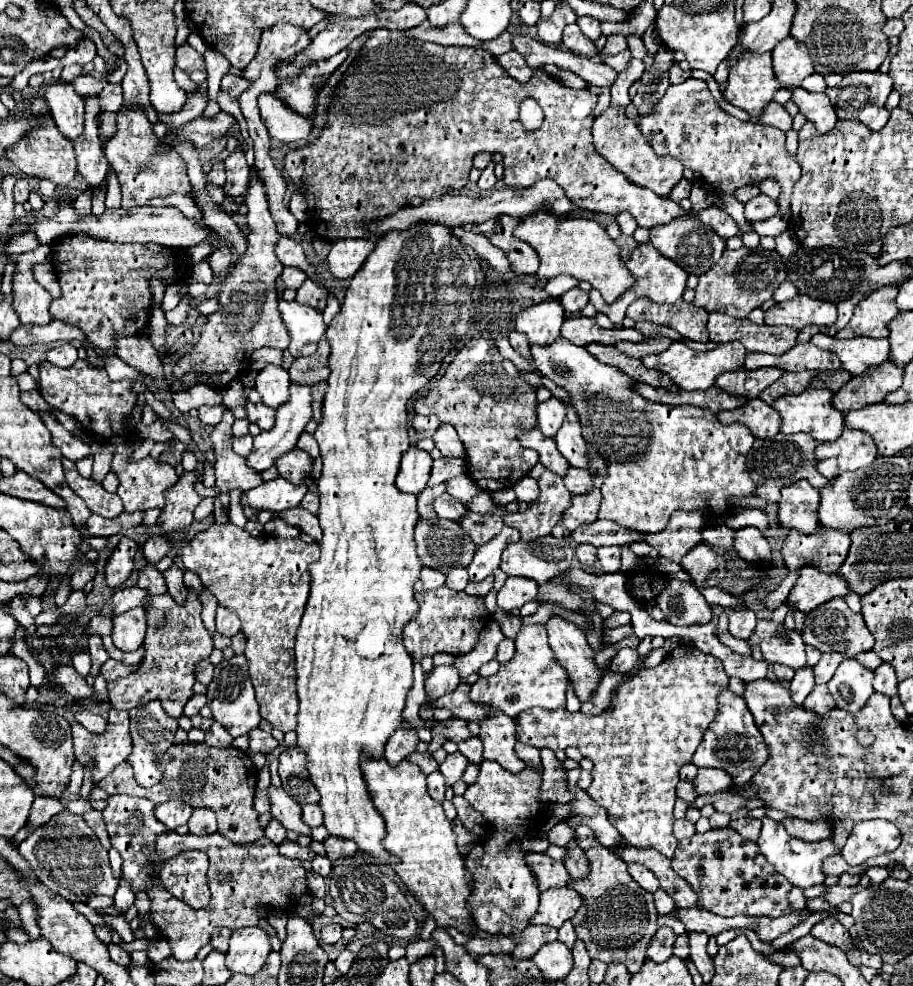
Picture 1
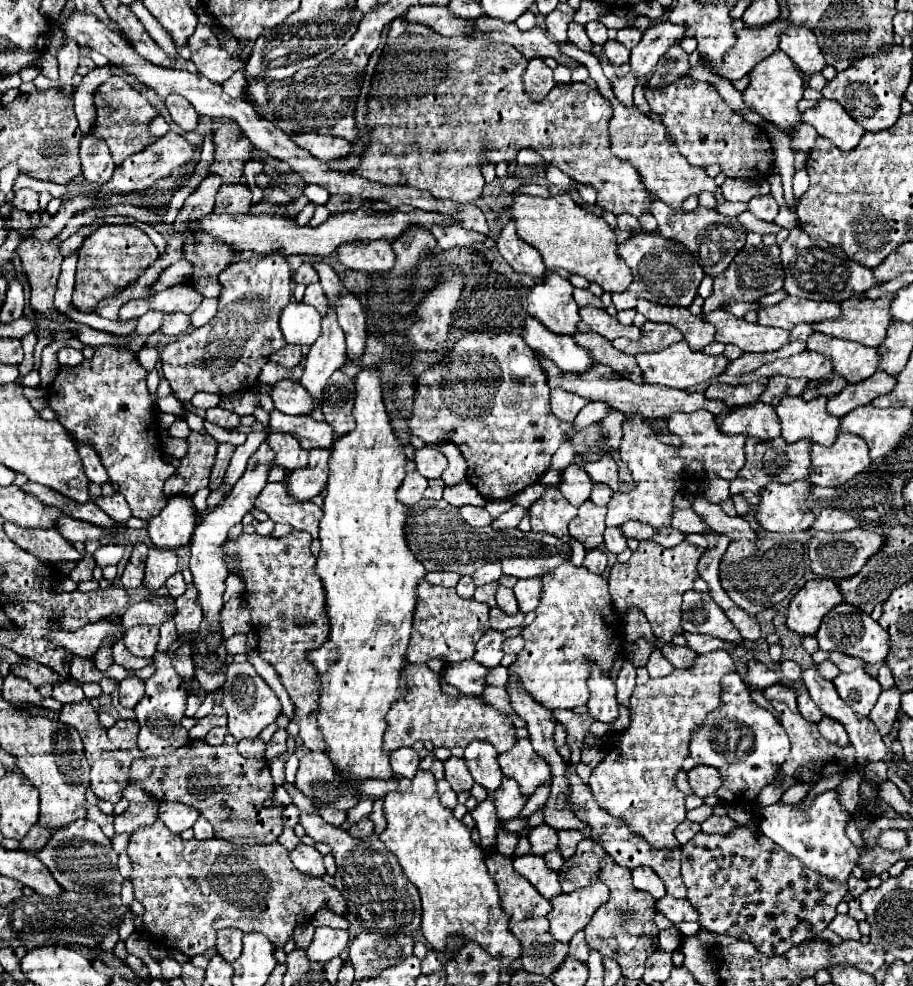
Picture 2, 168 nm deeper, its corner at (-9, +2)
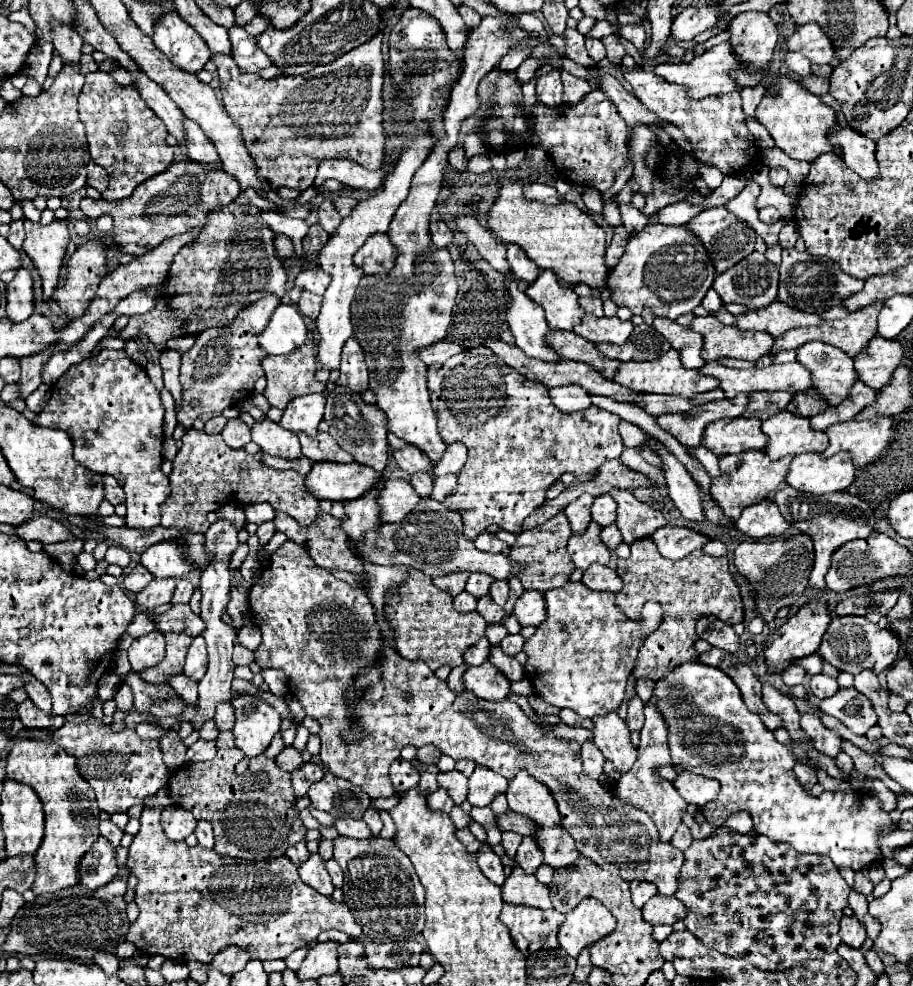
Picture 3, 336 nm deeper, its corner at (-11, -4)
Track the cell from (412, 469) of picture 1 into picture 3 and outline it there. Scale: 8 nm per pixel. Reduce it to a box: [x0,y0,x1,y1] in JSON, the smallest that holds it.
[378,479,420,523]

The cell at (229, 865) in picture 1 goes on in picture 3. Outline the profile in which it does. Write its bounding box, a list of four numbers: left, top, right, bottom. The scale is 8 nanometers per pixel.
[124,787,362,963]

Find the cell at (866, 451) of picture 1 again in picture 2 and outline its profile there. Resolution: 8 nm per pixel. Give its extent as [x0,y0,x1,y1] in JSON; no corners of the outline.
[810,433,870,487]

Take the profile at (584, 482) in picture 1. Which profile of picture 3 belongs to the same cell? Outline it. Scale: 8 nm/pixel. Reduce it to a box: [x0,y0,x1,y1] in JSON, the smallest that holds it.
[592,495,616,527]

